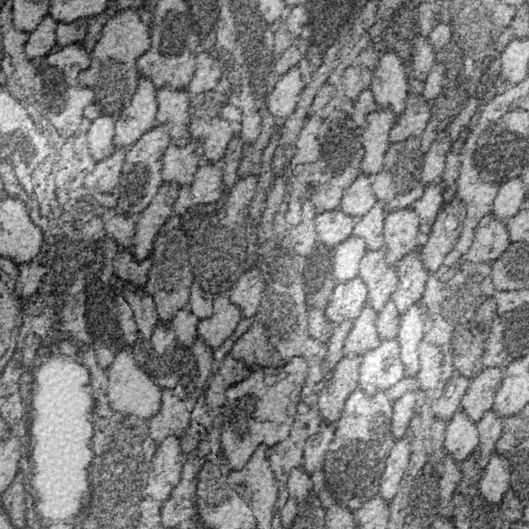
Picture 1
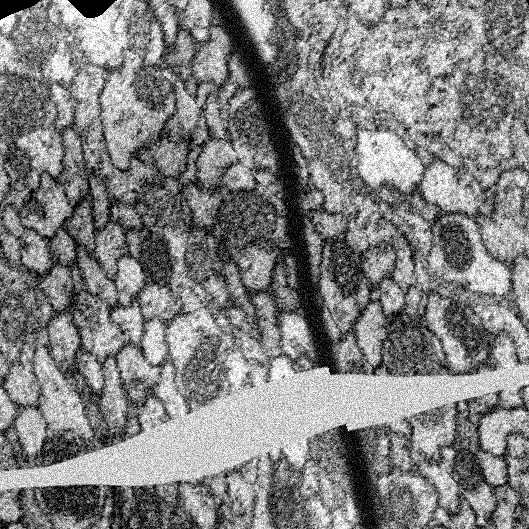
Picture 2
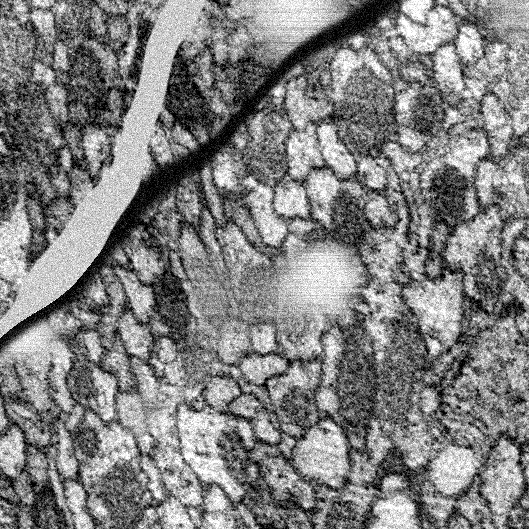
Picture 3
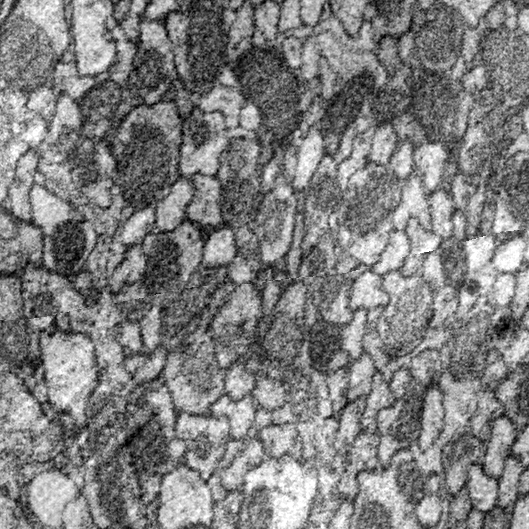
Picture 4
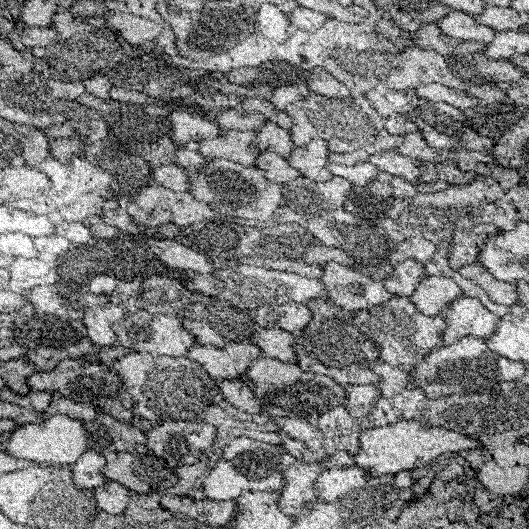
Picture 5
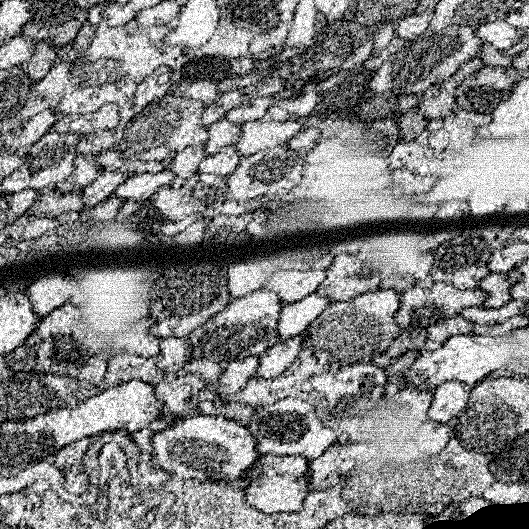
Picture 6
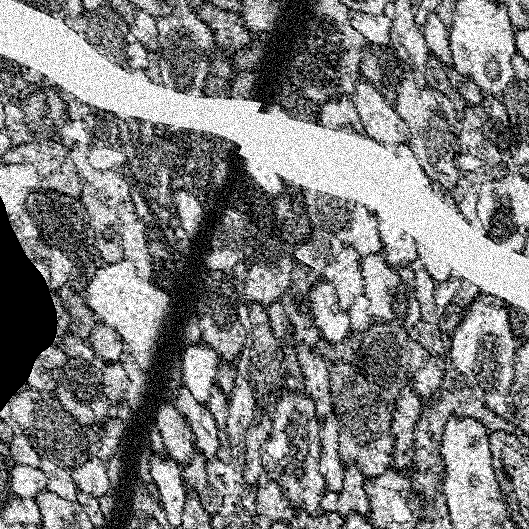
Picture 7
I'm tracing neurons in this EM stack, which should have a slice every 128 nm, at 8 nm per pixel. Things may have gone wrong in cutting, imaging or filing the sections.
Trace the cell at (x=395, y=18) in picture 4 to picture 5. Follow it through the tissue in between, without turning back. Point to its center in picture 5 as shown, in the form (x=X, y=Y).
(x=35, y=145)

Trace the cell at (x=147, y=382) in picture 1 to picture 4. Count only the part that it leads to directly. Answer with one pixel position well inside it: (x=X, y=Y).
(x=184, y=501)

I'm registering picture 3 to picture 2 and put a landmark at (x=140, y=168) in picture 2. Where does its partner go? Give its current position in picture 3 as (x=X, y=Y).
(x=191, y=374)

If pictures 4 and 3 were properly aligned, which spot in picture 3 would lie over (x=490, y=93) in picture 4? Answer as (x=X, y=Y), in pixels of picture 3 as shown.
(x=29, y=100)

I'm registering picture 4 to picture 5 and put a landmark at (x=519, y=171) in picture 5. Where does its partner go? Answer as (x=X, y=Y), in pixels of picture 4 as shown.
(x=350, y=516)

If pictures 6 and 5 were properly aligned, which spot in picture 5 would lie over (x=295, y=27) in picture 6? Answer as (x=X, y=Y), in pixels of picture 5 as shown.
(x=195, y=50)

